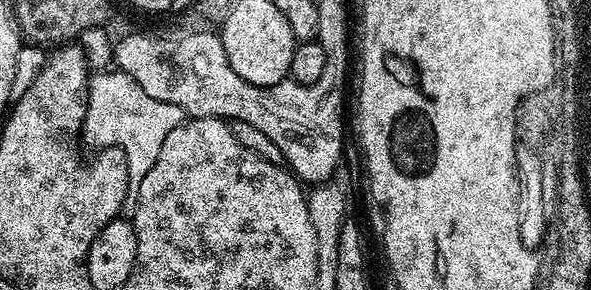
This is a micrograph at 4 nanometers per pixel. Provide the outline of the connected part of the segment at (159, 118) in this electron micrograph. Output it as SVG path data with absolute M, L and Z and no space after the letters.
M109 69L103 74L91 73L80 138L93 148L121 148L128 164L128 195L134 196L137 195L140 180L148 176L148 168L156 164L160 144L164 144L168 132L185 122L188 116L184 108L176 108L176 104L164 104L164 100L148 96L148 92L144 92L144 88L140 88L140 84L136 84L136 80L124 71Z

